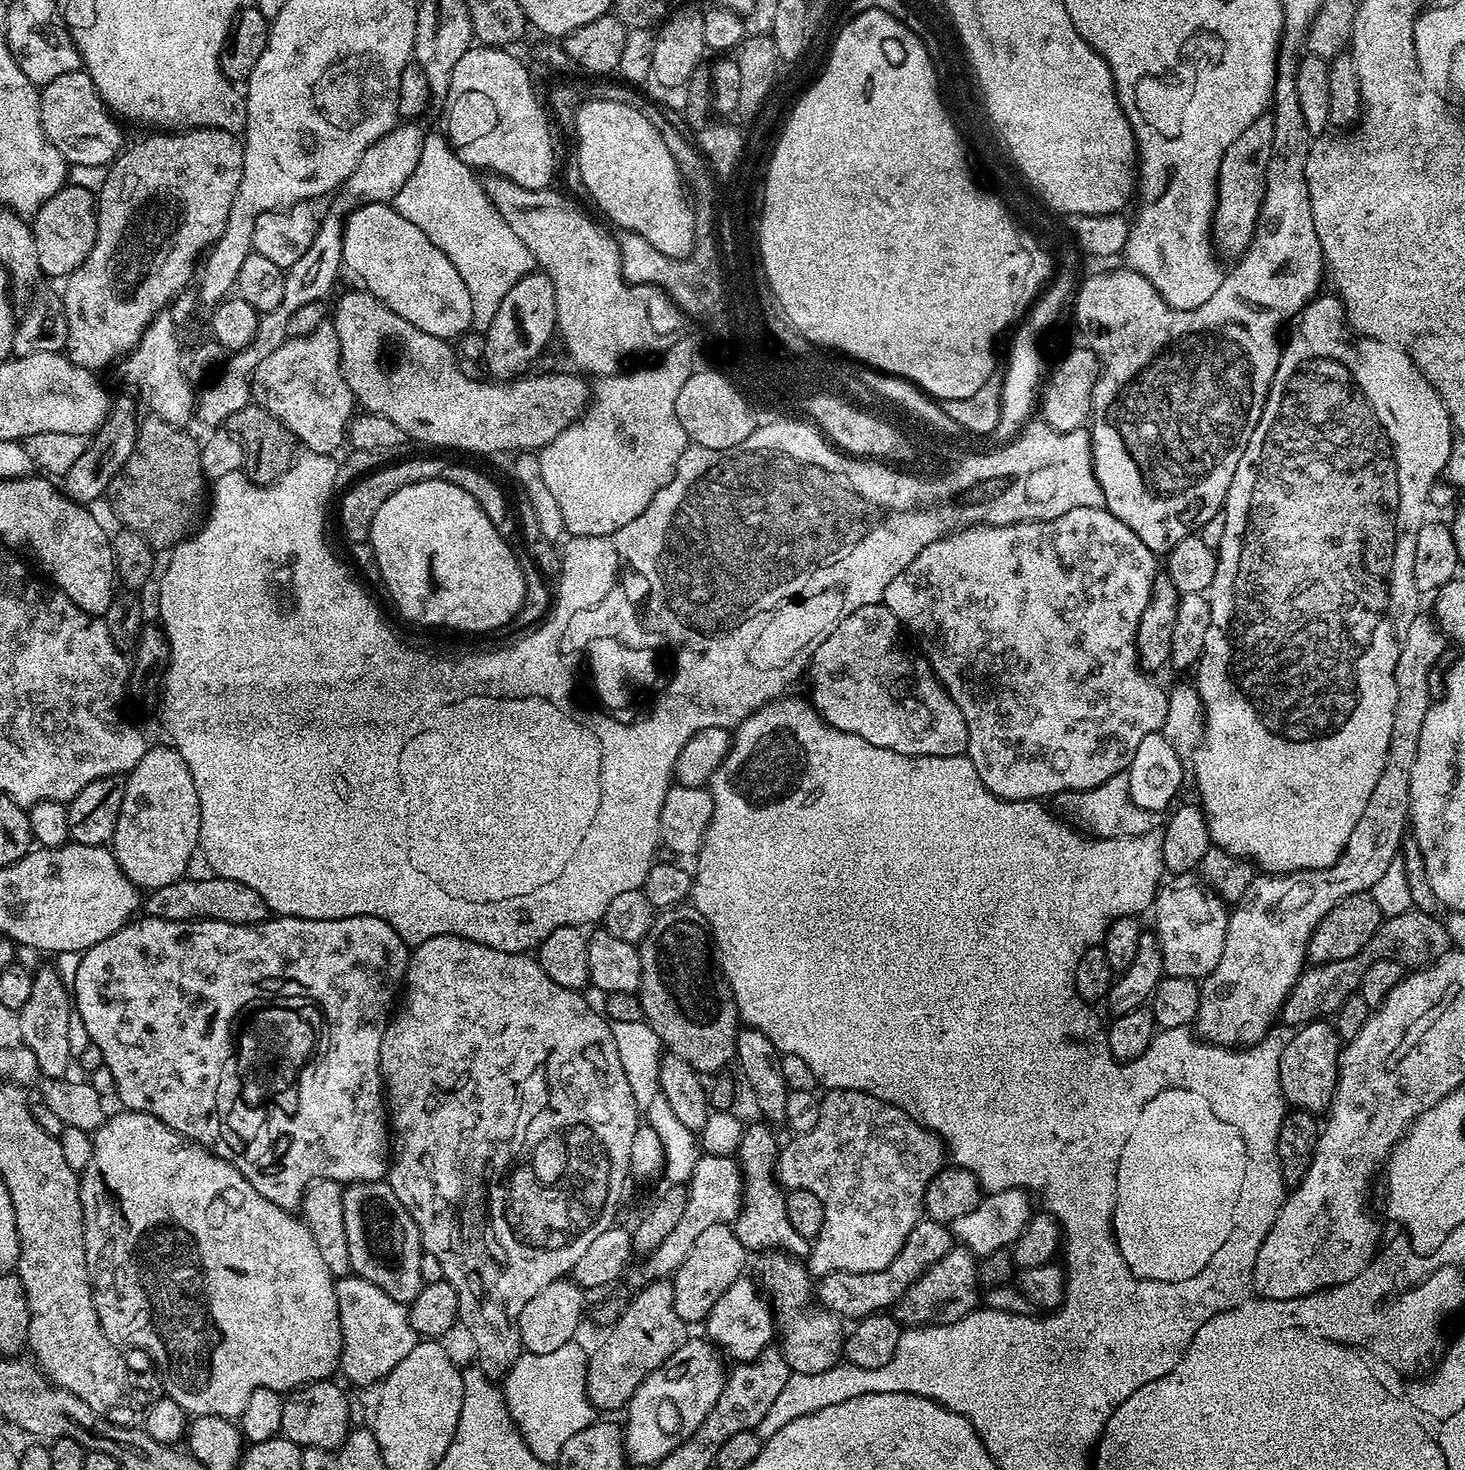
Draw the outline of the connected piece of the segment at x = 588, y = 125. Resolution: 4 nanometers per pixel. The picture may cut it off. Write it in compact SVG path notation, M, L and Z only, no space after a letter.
M599 98L586 101L577 112L575 109L574 124L575 120L576 160L580 163L580 180L585 190L592 195L593 202L617 224L615 227L638 234L659 252L670 250L673 254L679 254L682 249L688 248L688 212L693 205L686 195L679 168L670 150L666 150L666 142L662 142L662 134L650 126L647 118L634 106Z

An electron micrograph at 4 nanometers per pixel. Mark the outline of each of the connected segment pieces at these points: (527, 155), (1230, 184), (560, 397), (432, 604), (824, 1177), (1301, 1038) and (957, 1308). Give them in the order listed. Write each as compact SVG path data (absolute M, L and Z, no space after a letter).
M473 46L466 50L466 54L462 54L462 59L458 61L458 66L454 66L454 74L450 74L450 90L446 101L446 109L448 108L448 129L446 135L452 149L456 152L456 157L467 164L473 170L481 170L488 174L497 176L505 176L514 182L518 182L518 186L526 186L526 190L538 190L539 188L547 188L553 182L552 175L556 172L556 152L552 149L552 132L548 129L548 120L544 117L544 108L540 105L540 100L536 97L536 92L532 89L532 76L528 73L528 68L516 56L511 56L511 51L504 48L493 48L491 46Z
M1265 114L1254 118L1230 146L1226 146L1226 154L1218 170L1216 183L1216 213L1212 219L1212 238L1217 253L1239 258L1250 246L1256 223L1262 210L1262 202L1266 194L1266 178L1270 166L1270 154L1274 146L1274 118Z
M359 290L360 292L348 292L336 304L336 313L331 313L330 322L335 326L338 334L338 346L340 347L340 369L346 378L346 382L350 386L355 403L360 404L365 413L373 416L381 416L382 418L390 418L390 422L394 422L394 426L398 426L398 430L402 430L405 437L409 441L421 440L424 444L437 444L440 448L461 448L464 452L512 452L511 454L530 452L545 448L550 442L562 434L562 430L566 430L574 421L579 420L584 409L590 403L590 386L585 377L580 374L571 376L568 372L544 372L541 376L532 376L533 374L524 374L519 378L508 378L503 382L493 382L491 379L485 378L475 380L474 378L466 378L466 374L462 374L453 345L446 340L434 338L434 334L426 334L426 330L418 330L418 326L406 322L406 318L402 318L402 314L394 314L394 310L390 310L380 301L377 296L371 296L367 290Z
M442 479L423 480L402 486L382 506L378 506L378 514L374 514L372 523L372 535L370 543L373 554L378 562L378 570L381 571L382 587L392 595L392 600L396 605L395 611L408 612L404 618L409 625L412 624L433 624L436 628L457 628L460 632L492 632L503 630L507 624L518 614L518 610L524 604L524 568L516 561L516 556L512 553L510 545L504 541L501 529L486 514L482 514L482 506L462 490L462 486L454 486L450 482Z
M834 1088L823 1093L820 1113L809 1132L796 1136L779 1149L776 1157L776 1175L785 1189L810 1190L824 1207L822 1230L806 1257L806 1267L813 1277L827 1272L877 1272L886 1270L902 1250L906 1234L924 1216L926 1186L946 1164L943 1140L929 1128L923 1128L910 1114L898 1106L880 1100L868 1092Z
M1327 1019L1312 1020L1297 1027L1292 1037L1287 1037L1280 1063L1280 1085L1285 1101L1293 1109L1320 1114L1332 1102L1336 1092L1336 1079L1340 1076L1340 1049L1342 1041L1336 1033L1335 1023Z
M953 1246L945 1256L938 1258L913 1282L910 1290L894 1305L894 1315L904 1326L927 1326L949 1324L966 1318L966 1314L977 1311L978 1281L976 1278L977 1257L966 1246Z

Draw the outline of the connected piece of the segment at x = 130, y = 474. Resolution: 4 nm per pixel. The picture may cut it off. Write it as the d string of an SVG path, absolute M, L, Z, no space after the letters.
M145 415L139 421L133 453L115 474L106 493L113 514L121 520L119 523L142 534L154 550L175 548L193 531L206 504L200 444L184 432L187 431L183 427L166 422L160 416Z

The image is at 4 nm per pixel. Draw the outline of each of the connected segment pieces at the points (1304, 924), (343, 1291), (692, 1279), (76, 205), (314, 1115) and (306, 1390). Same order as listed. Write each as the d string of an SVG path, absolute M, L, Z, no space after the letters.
M1418 614L1406 630L1404 648L1398 654L1396 685L1398 702L1394 710L1394 726L1390 730L1390 746L1386 754L1386 766L1350 842L1343 854L1328 868L1303 868L1301 872L1279 874L1258 874L1246 886L1246 894L1228 913L1226 926L1226 946L1222 946L1222 958L1209 976L1203 977L1200 984L1200 1005L1194 1021L1194 1028L1203 1039L1213 1044L1223 1044L1225 1048L1242 1048L1257 1044L1273 1031L1272 1023L1277 1023L1280 1009L1283 1008L1290 990L1298 982L1308 960L1308 943L1322 918L1334 910L1338 902L1359 892L1371 893L1375 883L1386 874L1390 864L1398 859L1400 845L1406 839L1409 827L1408 803L1410 802L1410 770L1414 770L1414 758L1418 758L1418 738L1422 734L1422 722L1426 722L1426 710L1433 703L1434 695L1428 689L1428 675L1433 674L1438 656L1446 648L1446 637L1439 624L1431 615Z
M355 1274L336 1280L338 1318L342 1326L342 1354L339 1371L352 1384L379 1385L385 1376L414 1350L418 1337L410 1326L408 1305L399 1304L386 1290L378 1290L374 1282Z
M731 1223L715 1224L707 1230L702 1230L698 1238L694 1238L694 1246L682 1258L682 1266L671 1277L672 1289L674 1290L674 1310L678 1318L692 1326L695 1320L707 1321L708 1311L730 1290L730 1286L745 1271L744 1263L750 1260L748 1249L738 1242Z
M67 183L37 210L31 225L39 268L45 277L48 275L58 280L65 279L86 260L97 240L96 206L95 193Z
M276 914L263 920L260 924L231 924L217 920L163 920L149 915L145 915L144 920L140 919L133 919L122 930L110 934L110 938L102 938L102 942L87 948L78 962L78 974L74 974L74 982L70 985L75 1015L84 1023L91 1047L100 1051L102 1064L114 1074L116 1096L124 1103L121 1105L130 1112L149 1112L151 1116L158 1118L178 1134L182 1134L188 1140L196 1141L209 1152L222 1157L226 1163L233 1164L244 1175L246 1182L250 1182L250 1186L254 1186L254 1190L258 1190L258 1194L262 1194L262 1198L274 1202L274 1206L285 1208L287 1212L295 1213L299 1209L300 1203L304 1201L304 1191L316 1180L334 1180L341 1186L357 1184L360 1180L384 1180L390 1167L390 1124L386 1119L386 1092L382 1087L380 1074L380 1051L384 1031L394 1008L392 999L396 996L396 987L399 984L401 987L405 983L410 955L409 945L405 944L403 938L397 934L396 928L390 926L382 918L373 916L355 916L341 920L307 920L297 916Z
M331 1379L313 1380L312 1383L305 1384L284 1396L280 1427L283 1439L300 1445L301 1449L339 1449L348 1437L350 1425L353 1423L352 1408L348 1405L347 1394L332 1383L336 1382Z

